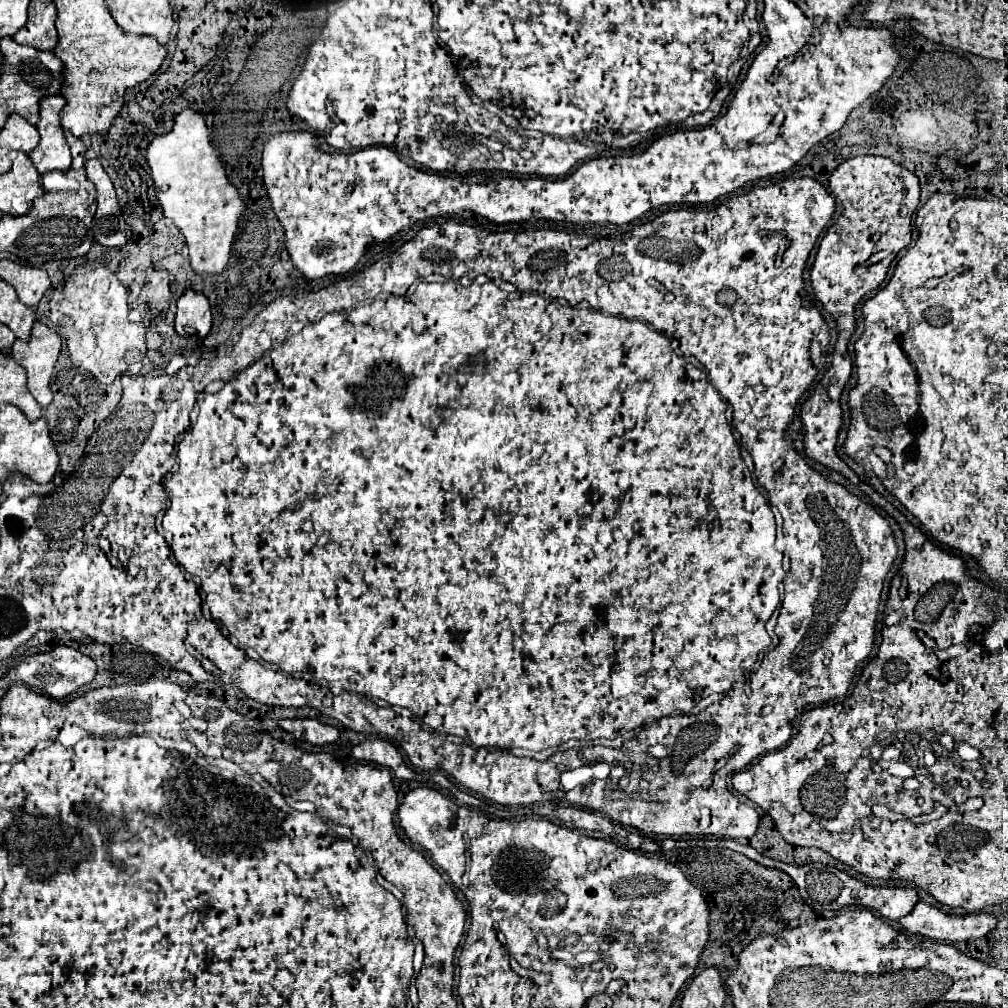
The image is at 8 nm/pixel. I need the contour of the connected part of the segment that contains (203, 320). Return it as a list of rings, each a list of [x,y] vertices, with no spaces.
[[[184,290],[178,298],[178,312],[176,312],[176,332],[188,336],[188,328],[194,330],[196,336],[204,338],[212,326],[212,312],[210,302],[202,292]]]

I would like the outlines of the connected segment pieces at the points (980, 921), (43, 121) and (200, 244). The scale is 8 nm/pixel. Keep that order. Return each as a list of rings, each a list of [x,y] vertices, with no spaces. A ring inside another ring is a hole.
[[[922,900],[916,902],[910,914],[902,916],[900,926],[912,934],[920,934],[930,940],[956,942],[986,936],[996,926],[996,916],[988,912],[978,914],[946,914],[936,906]]]
[[[44,96],[40,100],[40,120],[36,124],[40,142],[34,150],[28,152],[32,164],[40,174],[50,170],[66,172],[70,168],[70,148],[58,120],[64,104],[66,100],[62,96]]]
[[[190,108],[182,110],[174,120],[172,130],[150,142],[146,160],[152,170],[164,218],[168,218],[186,238],[192,270],[196,274],[220,274],[228,264],[244,202],[226,178],[224,166],[210,144],[210,132],[202,114]]]

